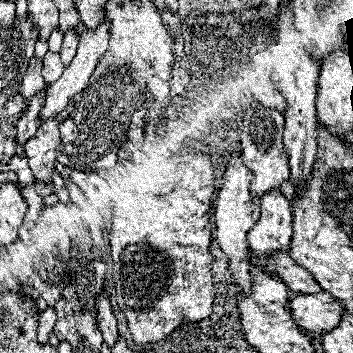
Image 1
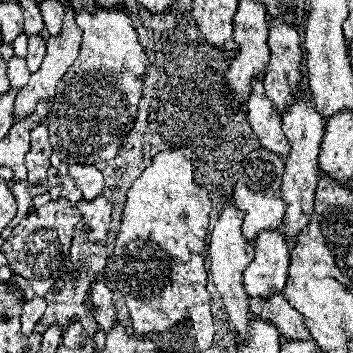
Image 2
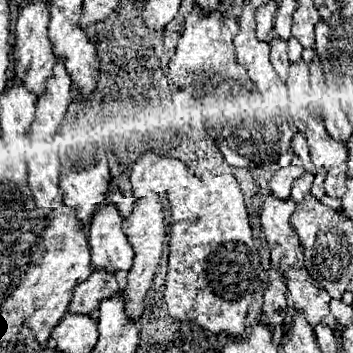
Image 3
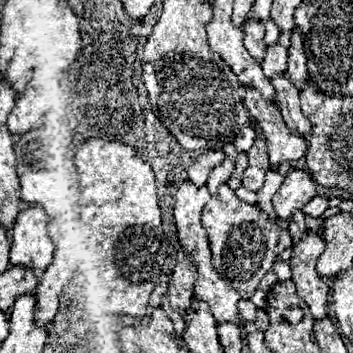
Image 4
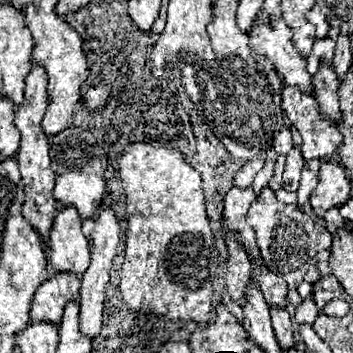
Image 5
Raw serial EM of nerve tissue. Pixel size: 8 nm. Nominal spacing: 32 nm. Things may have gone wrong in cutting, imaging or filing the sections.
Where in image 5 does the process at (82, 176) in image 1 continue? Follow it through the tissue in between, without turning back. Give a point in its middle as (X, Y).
(245, 176)

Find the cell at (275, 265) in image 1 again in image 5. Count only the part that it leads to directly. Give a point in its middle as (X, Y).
(49, 304)

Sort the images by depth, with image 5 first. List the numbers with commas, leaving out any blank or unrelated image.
5, 4, 3, 2, 1

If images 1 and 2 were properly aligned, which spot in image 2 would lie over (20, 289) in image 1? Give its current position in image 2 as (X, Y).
(10, 279)

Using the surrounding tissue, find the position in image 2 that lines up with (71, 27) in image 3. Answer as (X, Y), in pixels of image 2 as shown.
(246, 50)

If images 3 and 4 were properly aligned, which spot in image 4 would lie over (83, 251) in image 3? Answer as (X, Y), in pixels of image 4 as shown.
(4, 243)

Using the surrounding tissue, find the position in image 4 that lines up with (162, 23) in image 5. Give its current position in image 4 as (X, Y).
(155, 19)

